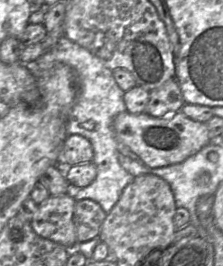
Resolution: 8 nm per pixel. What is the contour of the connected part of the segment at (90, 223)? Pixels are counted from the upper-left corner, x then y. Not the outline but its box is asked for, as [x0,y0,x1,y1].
[73,199,106,243]

